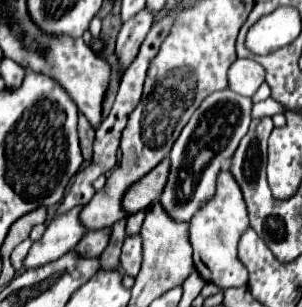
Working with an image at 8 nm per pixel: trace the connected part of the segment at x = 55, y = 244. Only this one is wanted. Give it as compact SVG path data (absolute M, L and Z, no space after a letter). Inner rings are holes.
M73 209L63 217L55 217L43 237L31 245L27 257L23 259L23 269L43 267L69 253L83 237L83 231L83 225L79 225L79 209Z

